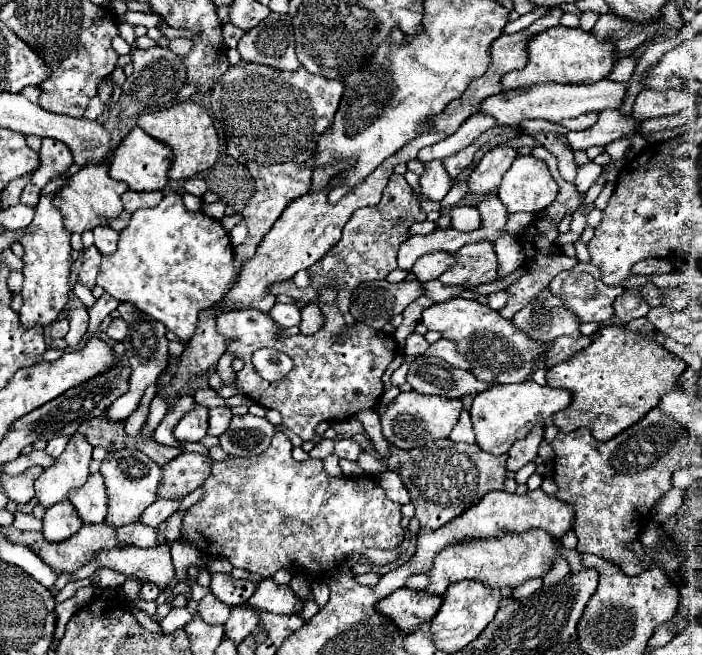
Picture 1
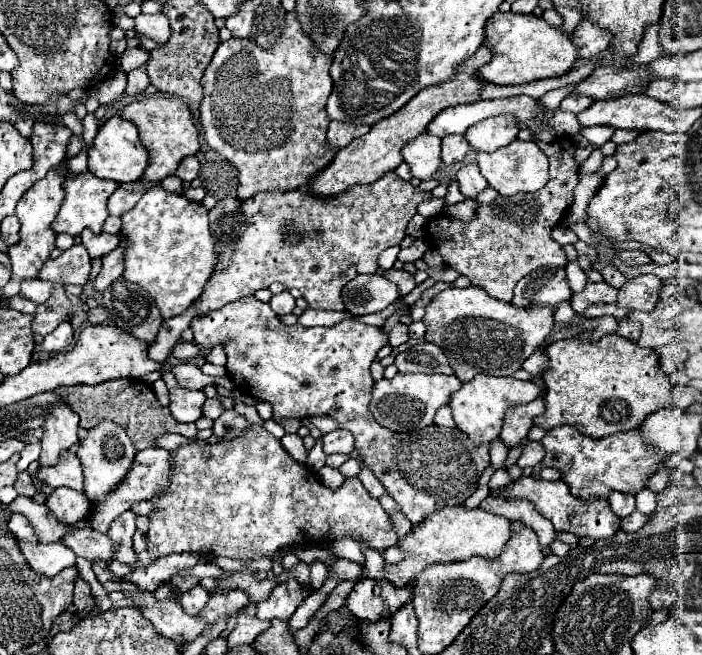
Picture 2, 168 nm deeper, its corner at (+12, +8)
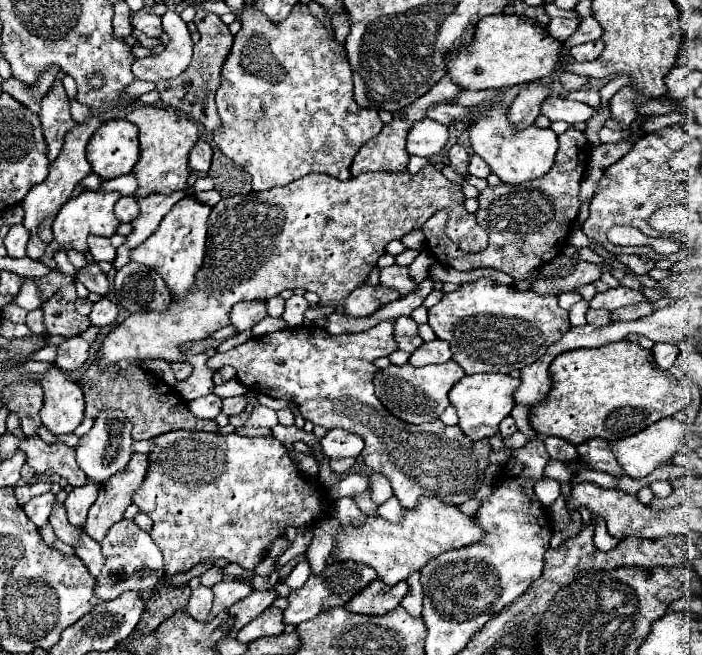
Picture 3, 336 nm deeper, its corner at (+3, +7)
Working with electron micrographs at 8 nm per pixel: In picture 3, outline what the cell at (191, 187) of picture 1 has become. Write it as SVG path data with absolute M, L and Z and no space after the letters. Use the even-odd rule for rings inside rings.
M197 140L197 144L189 152L189 166L199 172L207 172L211 166L211 146L205 140Z

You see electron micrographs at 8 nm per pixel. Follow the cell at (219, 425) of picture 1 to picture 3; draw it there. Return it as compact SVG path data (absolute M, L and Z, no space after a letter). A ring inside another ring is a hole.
M235 396L235 398L225 398L223 400L223 412L227 416L233 416L233 414L243 412L245 406L247 406L247 398L245 396Z

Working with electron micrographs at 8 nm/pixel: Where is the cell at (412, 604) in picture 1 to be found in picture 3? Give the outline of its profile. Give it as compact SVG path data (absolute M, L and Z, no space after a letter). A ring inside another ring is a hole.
M377 578L363 592L353 596L345 608L349 612L361 612L361 614L387 614L389 610L399 606L407 590L409 590L407 582L399 582L397 586L387 586Z

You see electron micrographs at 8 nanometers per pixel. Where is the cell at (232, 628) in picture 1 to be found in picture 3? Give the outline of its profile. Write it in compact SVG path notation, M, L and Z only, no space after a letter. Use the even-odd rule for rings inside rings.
M221 580L219 584L213 586L215 592L215 602L213 602L213 610L209 614L209 618L217 616L219 612L227 610L231 604L243 600L245 596L249 596L253 592L249 582L235 582L235 580Z

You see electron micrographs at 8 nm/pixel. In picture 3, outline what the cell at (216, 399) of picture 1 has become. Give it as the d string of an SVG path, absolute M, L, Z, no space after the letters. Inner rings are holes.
M173 362L171 364L171 370L173 370L173 374L175 374L177 380L185 380L193 372L193 368L191 368L189 362Z

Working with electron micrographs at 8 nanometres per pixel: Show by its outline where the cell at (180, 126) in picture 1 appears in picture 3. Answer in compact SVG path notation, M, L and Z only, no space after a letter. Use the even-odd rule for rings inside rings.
M137 106L133 112L127 114L127 120L139 128L139 160L137 166L133 166L133 176L137 178L139 188L135 190L133 198L145 198L157 192L171 194L175 190L187 188L187 154L199 138L197 126L181 112L157 106Z

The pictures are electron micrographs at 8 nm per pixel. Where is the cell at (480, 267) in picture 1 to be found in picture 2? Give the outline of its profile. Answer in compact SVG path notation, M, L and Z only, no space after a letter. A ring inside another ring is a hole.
M562 141L536 143L550 159L550 181L542 189L536 193L498 197L490 205L478 205L476 219L470 223L438 215L432 217L426 227L428 243L440 251L446 265L504 303L512 301L516 283L528 273L540 267L566 267L568 263L564 249L550 237L550 229L566 217L566 211L574 201L572 191L578 185L578 165L572 157L574 145L568 141L566 145Z

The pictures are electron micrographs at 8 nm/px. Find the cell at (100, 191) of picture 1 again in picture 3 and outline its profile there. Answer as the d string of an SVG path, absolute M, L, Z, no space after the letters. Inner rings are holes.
M81 192L77 198L71 198L69 202L65 202L53 222L53 236L55 242L61 248L71 248L77 250L81 254L87 252L87 236L95 234L95 236L113 236L119 228L119 220L113 214L113 206L115 202L121 198L119 192Z

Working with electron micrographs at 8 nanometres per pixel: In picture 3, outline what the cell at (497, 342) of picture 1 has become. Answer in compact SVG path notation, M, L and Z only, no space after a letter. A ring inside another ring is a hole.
M479 278L445 294L441 302L429 310L429 324L437 338L451 344L453 360L465 374L511 374L535 362L541 352L569 330L569 314L559 308L555 294L541 296L533 290L517 290L515 286L497 284L491 278Z

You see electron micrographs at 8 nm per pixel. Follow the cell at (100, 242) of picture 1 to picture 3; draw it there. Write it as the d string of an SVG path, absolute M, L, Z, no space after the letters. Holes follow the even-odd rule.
M119 234L109 236L109 238L89 236L89 252L93 254L97 262L113 262L115 252L121 244L125 244L125 236L119 236Z

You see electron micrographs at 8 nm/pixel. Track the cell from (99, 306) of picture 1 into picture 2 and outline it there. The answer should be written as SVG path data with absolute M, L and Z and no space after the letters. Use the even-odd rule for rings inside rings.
M114 249L112 253L102 257L102 271L94 279L94 291L104 293L110 283L114 283L124 271L124 261L122 261L122 249Z

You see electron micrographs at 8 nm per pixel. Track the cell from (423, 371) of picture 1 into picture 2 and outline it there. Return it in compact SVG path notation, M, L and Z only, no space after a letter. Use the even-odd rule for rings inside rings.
M420 343L398 353L394 365L400 373L442 373L454 375L446 355L434 343Z

